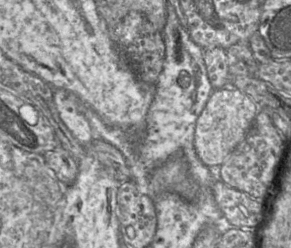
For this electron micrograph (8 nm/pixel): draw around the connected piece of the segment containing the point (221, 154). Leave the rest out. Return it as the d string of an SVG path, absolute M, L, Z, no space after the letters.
M232 86L214 89L195 126L194 148L202 163L218 169L244 139L259 111L260 107L248 95Z

